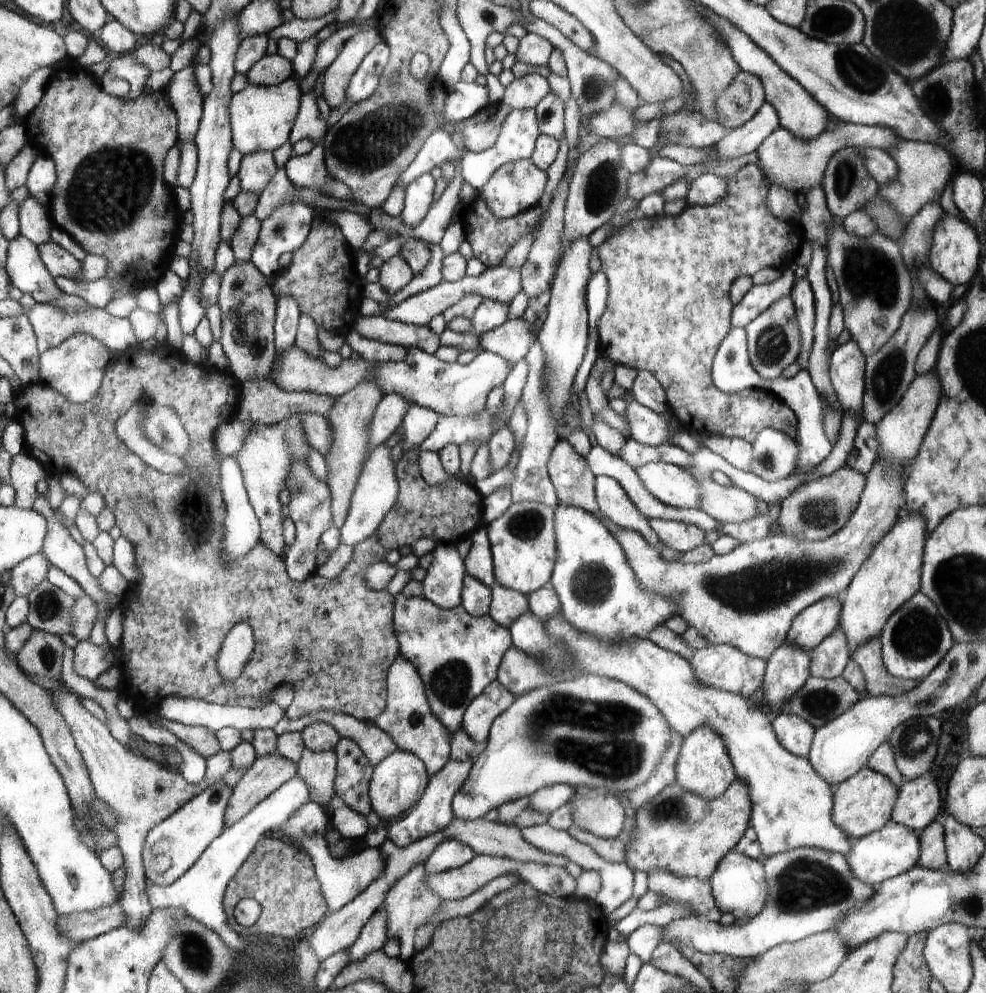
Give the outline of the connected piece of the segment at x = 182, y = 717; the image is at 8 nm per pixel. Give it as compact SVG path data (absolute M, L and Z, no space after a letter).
M175 696L165 698L160 704L158 712L163 718L168 720L189 725L190 727L206 727L212 733L219 733L221 728L224 727L232 727L239 731L273 729L285 715L285 712L274 702L268 702L268 704L259 709L251 709L238 705L217 705L200 699L183 699Z

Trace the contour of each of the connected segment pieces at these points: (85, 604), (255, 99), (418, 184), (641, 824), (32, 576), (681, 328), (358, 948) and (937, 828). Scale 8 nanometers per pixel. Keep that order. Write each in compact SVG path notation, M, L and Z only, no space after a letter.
M84 595L76 599L72 609L73 636L78 641L90 641L93 630L100 620L100 605L92 596Z
M294 76L276 86L249 85L234 93L229 108L233 149L239 150L244 156L266 151L273 153L282 146L289 140L300 112L301 95L301 87Z
M422 173L405 188L401 219L404 229L416 228L434 202L435 180L430 173Z
M735 780L717 799L702 798L672 783L635 814L632 841L625 842L625 863L633 874L642 870L650 876L655 870L663 870L680 878L710 881L725 854L734 850L750 826L752 802L744 780Z
M42 552L16 567L13 570L13 585L17 597L29 597L43 580L49 578L51 566L52 562Z
M746 165L740 167L734 176L730 176L728 173L725 173L725 175L729 182L729 189L727 197L719 205L686 205L680 214L674 216L662 214L657 217L634 219L626 223L615 235L612 235L597 247L601 260L601 272L606 275L609 288L606 308L598 321L599 354L610 360L614 366L622 365L636 369L637 371L651 372L664 389L670 413L679 422L679 426L684 426L684 428L692 434L738 437L752 444L763 428L775 428L776 430L787 432L790 436L796 437L798 424L796 413L776 393L771 393L764 389L744 389L739 393L725 393L716 388L711 377L713 358L716 356L721 342L728 336L728 330L730 330L730 310L732 310L730 290L732 290L733 282L741 276L754 276L754 274L766 267L783 271L788 270L793 266L793 260L805 241L803 228L799 222L800 220L787 221L783 218L778 218L766 207L766 196L768 196L770 184L759 166Z
M382 904L368 919L359 937L349 948L351 961L362 960L367 954L372 954L372 952L383 948L388 940L386 937L386 918L387 912Z
M934 821L918 836L921 842L921 854L918 864L930 870L939 870L947 863L947 854L944 844L943 826Z

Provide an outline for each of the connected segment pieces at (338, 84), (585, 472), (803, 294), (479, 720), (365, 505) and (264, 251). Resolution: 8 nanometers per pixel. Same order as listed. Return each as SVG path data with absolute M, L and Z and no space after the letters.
M374 29L360 31L350 37L334 62L326 67L323 80L323 98L332 111L346 103L346 87L366 55L382 36Z
M559 439L549 458L549 477L556 487L560 504L572 505L601 517L608 528L617 528L600 510L595 497L595 474L585 457L580 456L566 439Z
M808 279L796 280L789 295L796 303L797 325L799 326L801 333L800 354L796 361L801 370L804 369L808 371L809 356L813 349L815 337L814 325L816 306Z
M497 680L491 682L484 692L479 694L466 707L465 724L463 729L470 735L470 738L477 743L485 743L489 738L493 722L509 708L516 700L506 687L503 687Z
M384 443L370 450L358 482L356 483L346 520L340 529L340 541L345 545L355 547L362 541L373 537L380 529L382 521L388 516L390 509L397 504L400 496L400 483L397 479L396 462L393 450Z
M292 183L290 196L277 206L268 218L261 222L258 241L251 252L250 262L265 276L267 280L281 271L279 258L284 253L293 253L306 240L310 234L314 220L315 209L309 205L302 197L301 190L304 188L299 184Z

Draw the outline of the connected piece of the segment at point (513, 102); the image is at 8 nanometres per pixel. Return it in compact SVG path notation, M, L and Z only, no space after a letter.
M529 74L515 78L505 88L501 101L514 109L535 108L549 92L549 82L542 75Z

